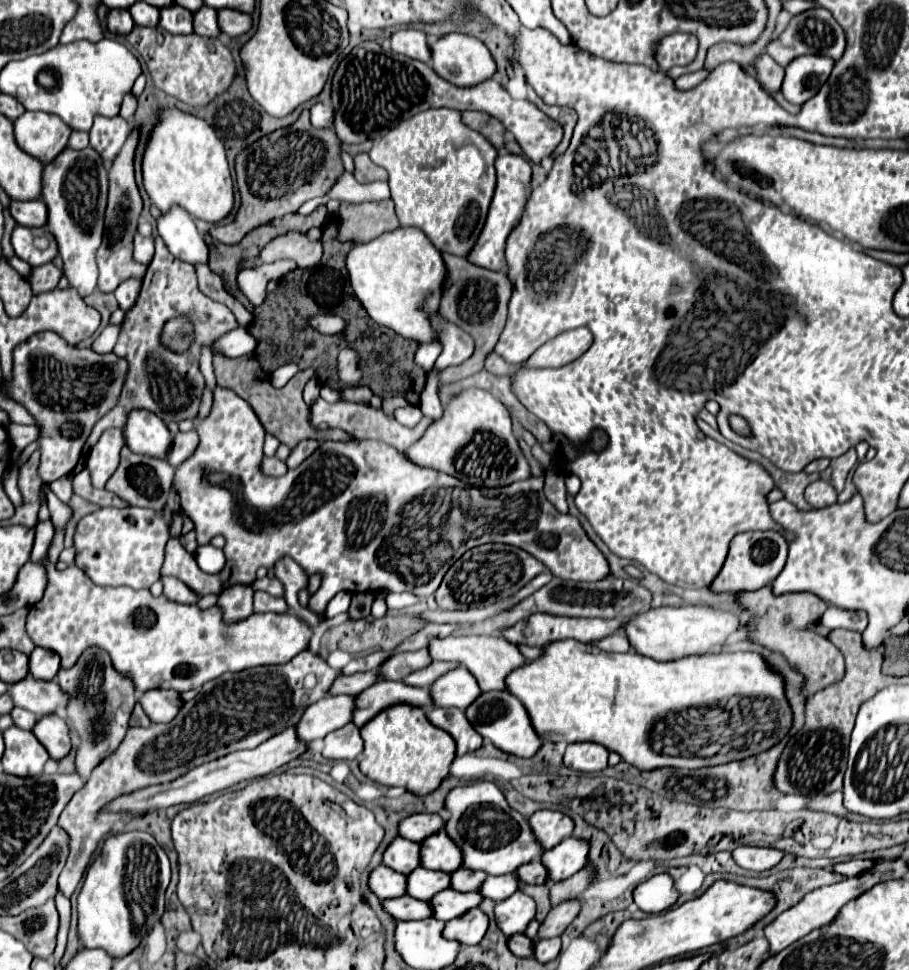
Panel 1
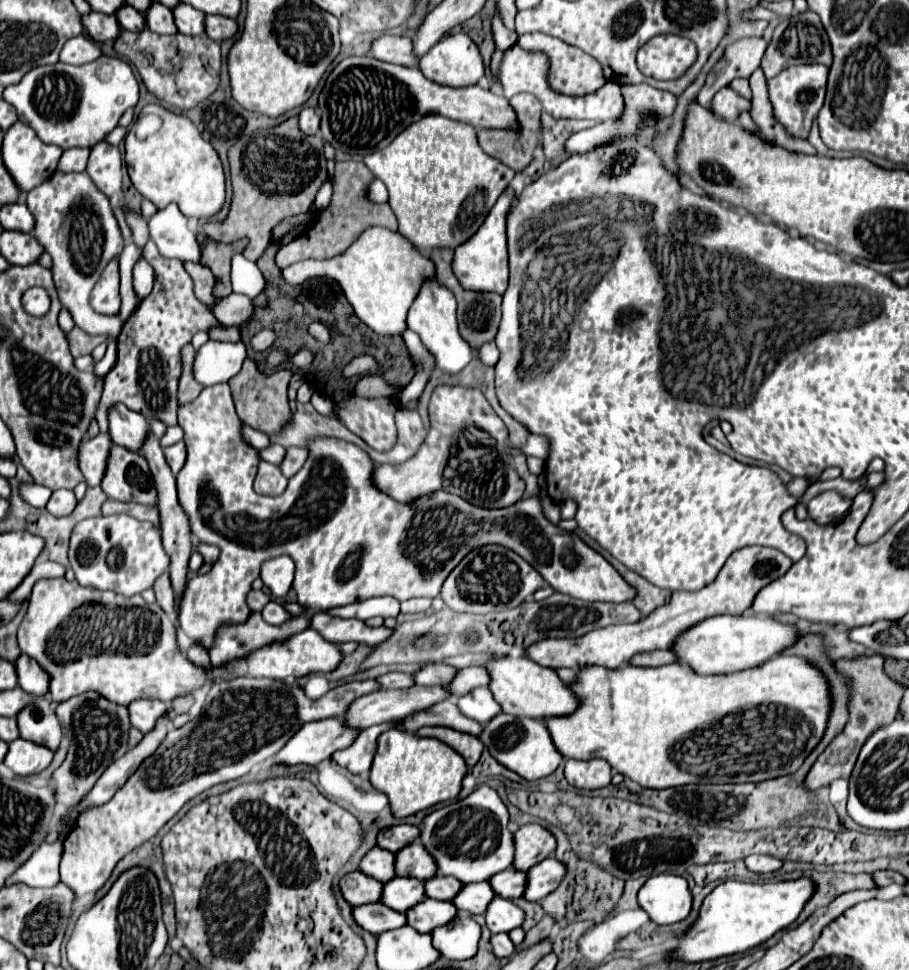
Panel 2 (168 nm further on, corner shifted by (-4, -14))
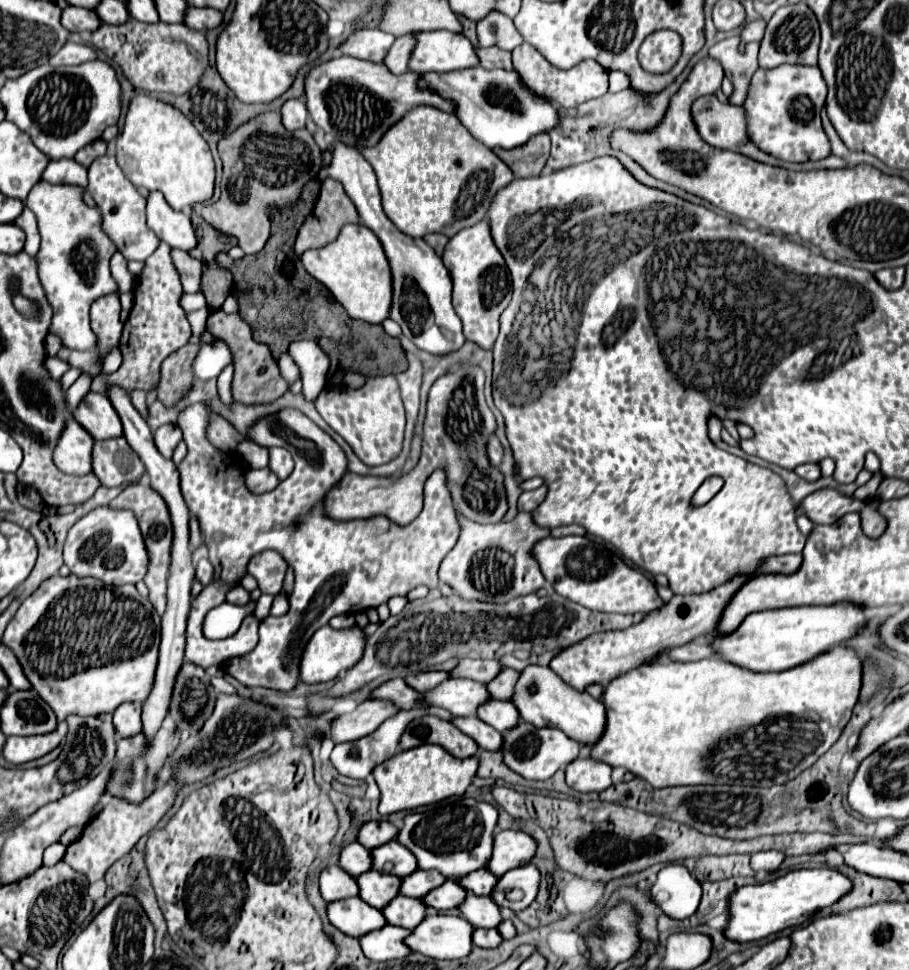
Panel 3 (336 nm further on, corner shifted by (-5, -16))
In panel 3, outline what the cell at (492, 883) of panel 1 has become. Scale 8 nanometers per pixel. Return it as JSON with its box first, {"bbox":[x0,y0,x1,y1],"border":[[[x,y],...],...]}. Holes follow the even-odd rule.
{"bbox":[423,880,469,912],"border":[[[445,880],[445,884],[435,888],[433,892],[429,892],[423,898],[423,902],[429,908],[449,912],[449,910],[457,910],[457,904],[461,904],[461,900],[465,900],[467,894],[469,892],[465,892],[465,888],[461,888],[455,880]]]}

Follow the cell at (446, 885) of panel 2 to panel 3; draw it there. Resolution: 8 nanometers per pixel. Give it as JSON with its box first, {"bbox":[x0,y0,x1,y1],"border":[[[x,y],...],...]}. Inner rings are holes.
{"bbox":[401,870,445,898],"border":[[[417,870],[411,876],[403,878],[401,894],[411,896],[411,898],[421,898],[421,896],[425,896],[425,892],[431,892],[433,888],[439,888],[443,882],[445,882],[445,876],[441,876],[439,872]]]}

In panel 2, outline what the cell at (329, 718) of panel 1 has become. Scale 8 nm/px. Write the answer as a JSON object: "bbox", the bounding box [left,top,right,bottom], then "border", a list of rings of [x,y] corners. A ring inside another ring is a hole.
{"bbox":[342,686,452,730],"border":[[[412,686],[406,690],[378,690],[374,694],[366,694],[364,698],[358,698],[356,702],[352,702],[352,706],[348,708],[348,714],[342,714],[342,718],[348,722],[348,726],[356,726],[356,728],[364,730],[364,728],[380,724],[380,722],[404,720],[438,702],[444,702],[448,698],[452,698],[452,694],[444,686]]]}

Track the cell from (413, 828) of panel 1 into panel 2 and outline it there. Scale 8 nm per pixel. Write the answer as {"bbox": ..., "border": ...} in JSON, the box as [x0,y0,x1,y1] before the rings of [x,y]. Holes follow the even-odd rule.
{"bbox":[376,824,418,852],"border":[[[398,824],[398,826],[390,826],[386,830],[380,830],[376,842],[378,842],[380,848],[396,852],[396,850],[400,850],[400,846],[404,846],[408,842],[414,842],[416,838],[418,838],[418,828],[416,826]]]}

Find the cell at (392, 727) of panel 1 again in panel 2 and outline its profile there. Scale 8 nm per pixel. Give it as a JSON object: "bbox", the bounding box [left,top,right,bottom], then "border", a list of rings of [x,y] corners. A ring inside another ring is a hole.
{"bbox":[370,730,468,818],"border":[[[388,730],[378,738],[378,752],[374,756],[370,782],[390,800],[390,812],[396,818],[406,818],[426,810],[438,802],[452,800],[462,788],[462,778],[468,768],[464,758],[444,742],[434,738],[418,738],[404,730]]]}

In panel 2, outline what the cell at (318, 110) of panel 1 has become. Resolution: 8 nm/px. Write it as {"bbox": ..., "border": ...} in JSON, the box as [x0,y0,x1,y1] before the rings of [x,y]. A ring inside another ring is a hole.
{"bbox":[298,108,320,134],"border":[[[302,108],[298,114],[298,126],[304,134],[316,134],[320,128],[320,116],[312,108]]]}

